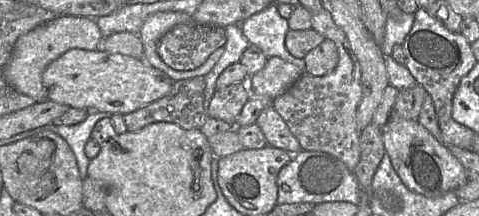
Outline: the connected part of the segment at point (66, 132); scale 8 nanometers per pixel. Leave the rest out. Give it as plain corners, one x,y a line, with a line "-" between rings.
89,111
87,117
78,124
66,126
50,123
40,128
45,128
58,134
68,143
75,155
80,177
83,180
87,177
87,169
90,162
84,152
85,144
90,139
95,124
102,118
110,118
110,115
106,112

